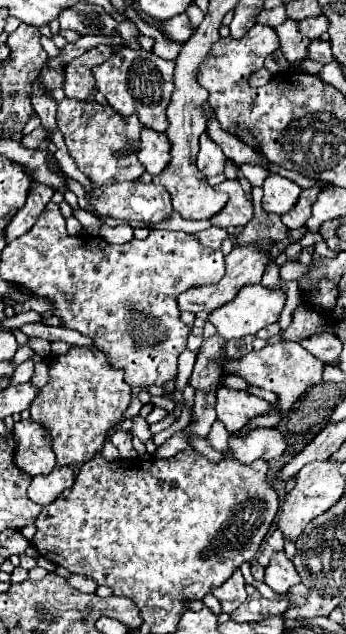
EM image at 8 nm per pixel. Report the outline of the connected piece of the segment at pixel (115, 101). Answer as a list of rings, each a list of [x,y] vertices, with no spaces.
[[[123,46],[107,62],[95,66],[93,76],[97,90],[107,98],[113,110],[125,116],[135,114],[143,126],[157,132],[165,132],[169,128],[165,110],[173,94],[173,70],[175,70],[173,60],[163,60],[153,52],[133,50],[129,46]]]

